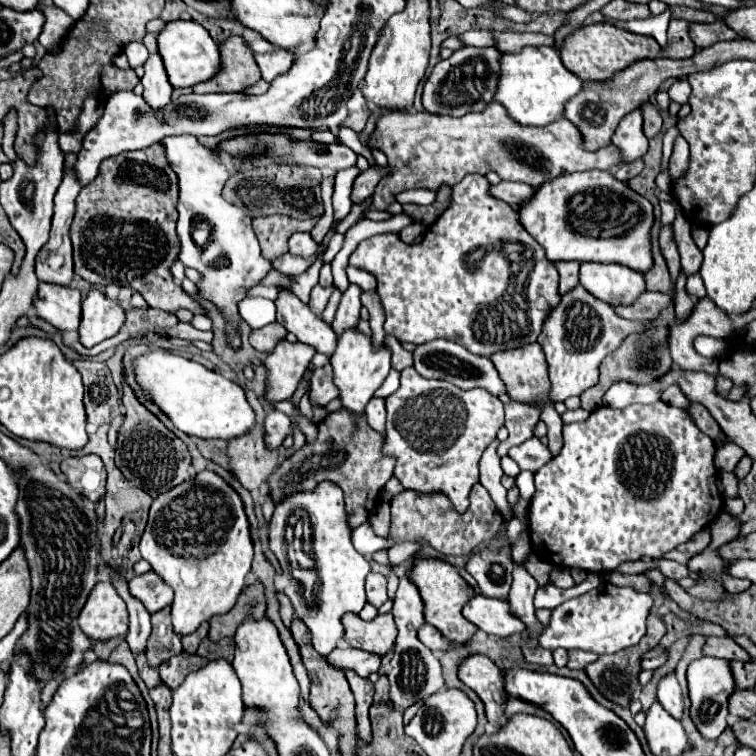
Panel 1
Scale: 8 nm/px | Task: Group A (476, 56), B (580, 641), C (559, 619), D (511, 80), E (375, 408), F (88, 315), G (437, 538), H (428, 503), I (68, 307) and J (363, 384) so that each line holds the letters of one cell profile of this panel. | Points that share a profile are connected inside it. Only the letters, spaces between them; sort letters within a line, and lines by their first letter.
A
B C
D
E
F
G H
I
J

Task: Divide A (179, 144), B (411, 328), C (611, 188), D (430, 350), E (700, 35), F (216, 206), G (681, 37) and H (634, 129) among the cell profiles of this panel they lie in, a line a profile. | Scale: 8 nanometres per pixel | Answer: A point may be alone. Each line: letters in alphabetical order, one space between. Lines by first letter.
A F
B
C
D
E
G
H

